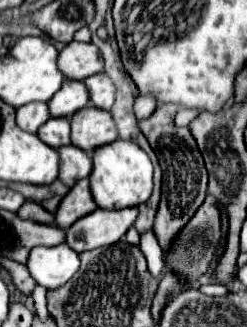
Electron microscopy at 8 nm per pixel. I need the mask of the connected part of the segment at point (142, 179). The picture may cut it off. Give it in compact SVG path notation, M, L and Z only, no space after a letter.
M114 141L114 143L108 143L108 145L102 145L94 151L94 157L92 157L92 173L90 173L90 193L94 195L94 201L98 203L100 209L124 209L124 207L136 207L140 203L144 203L150 193L152 193L152 163L148 159L148 155L132 141Z

